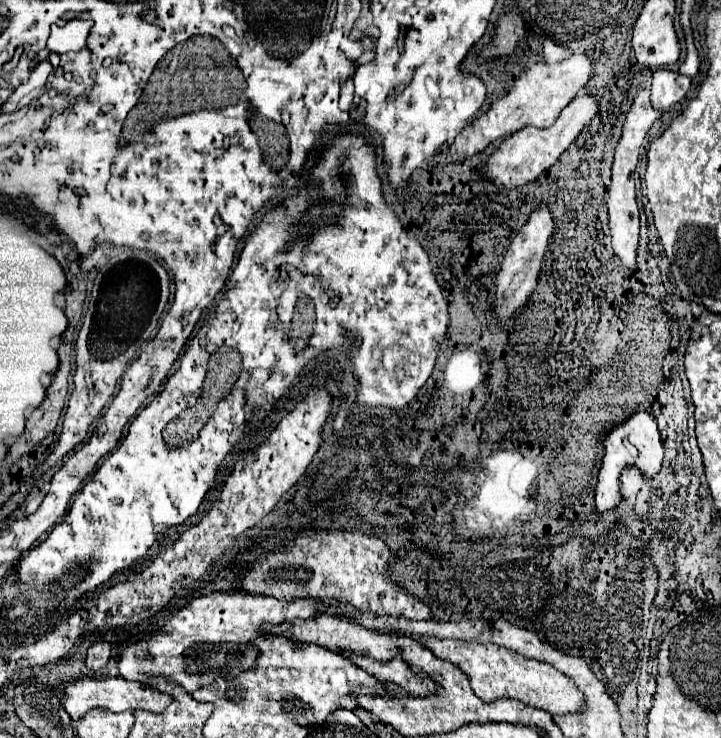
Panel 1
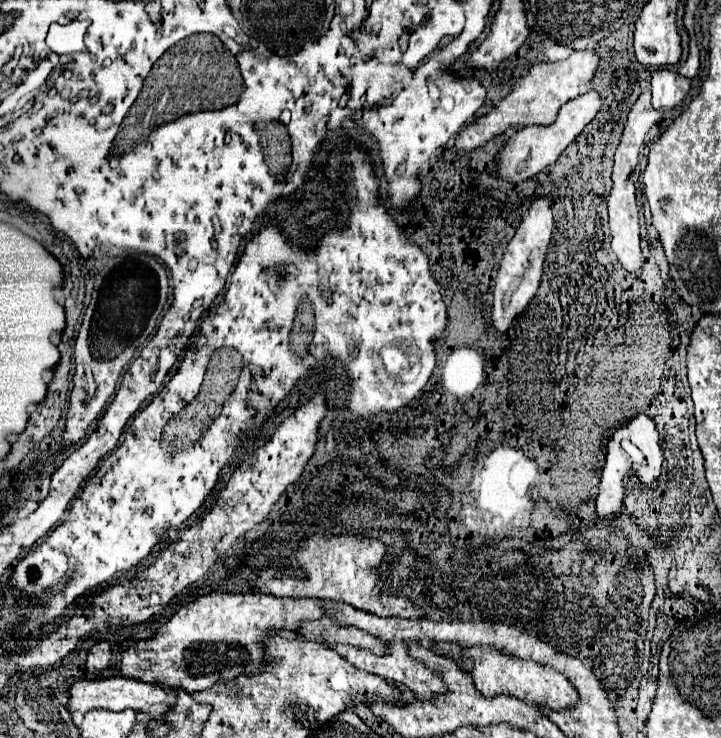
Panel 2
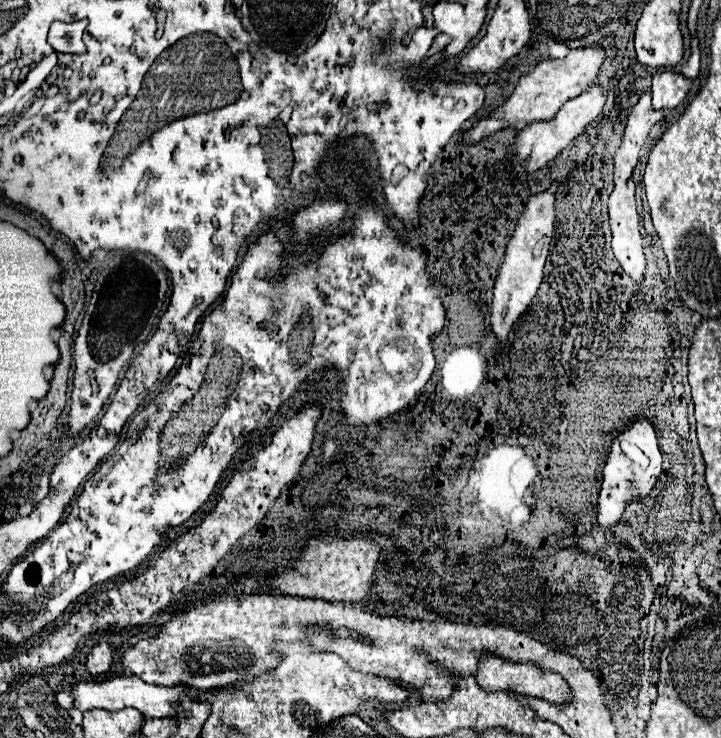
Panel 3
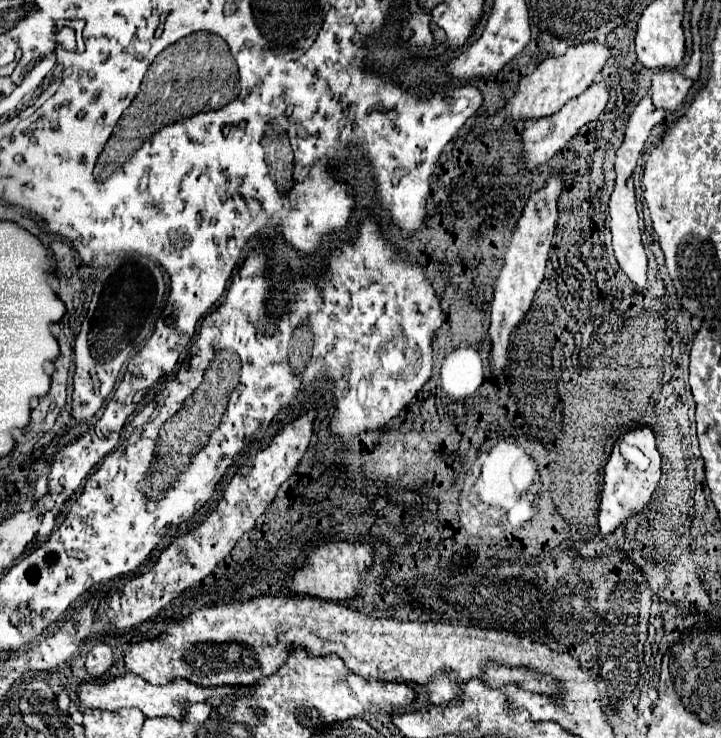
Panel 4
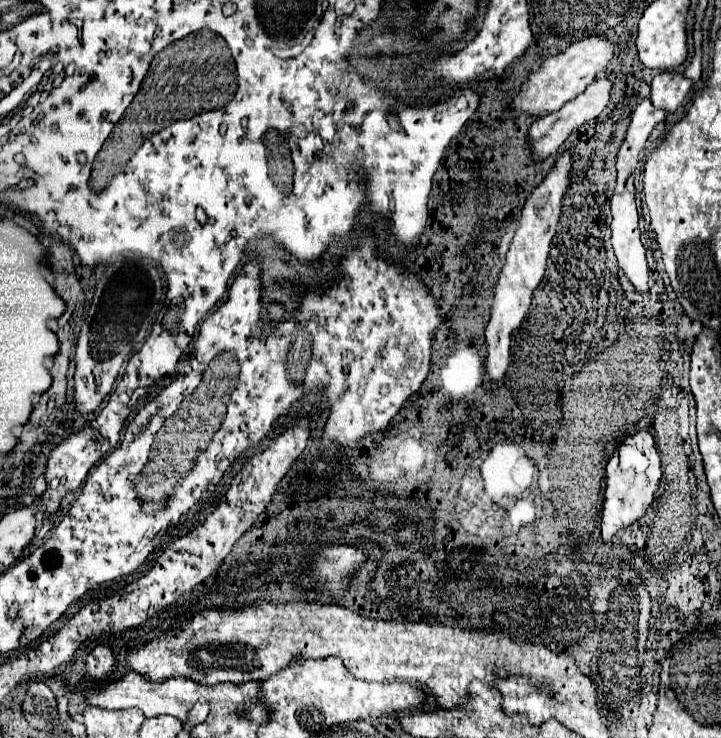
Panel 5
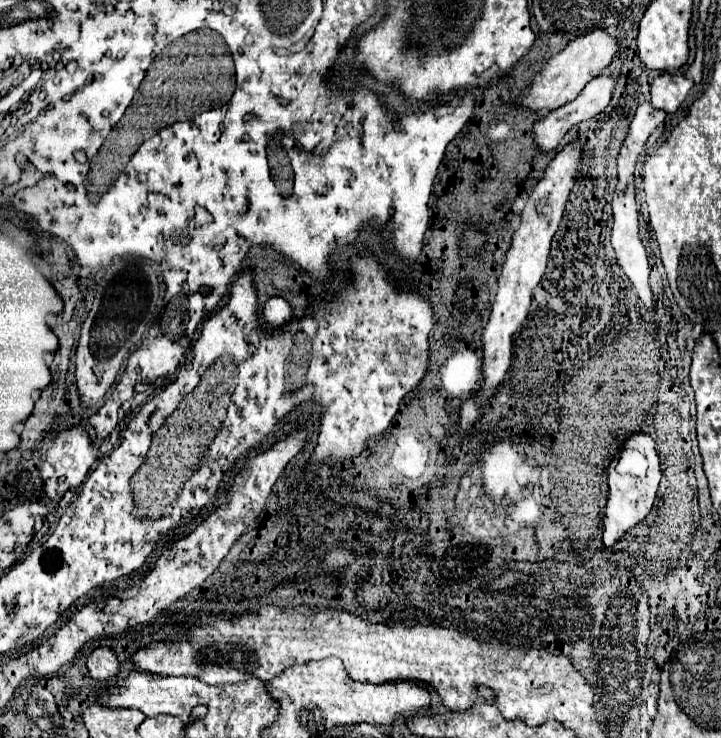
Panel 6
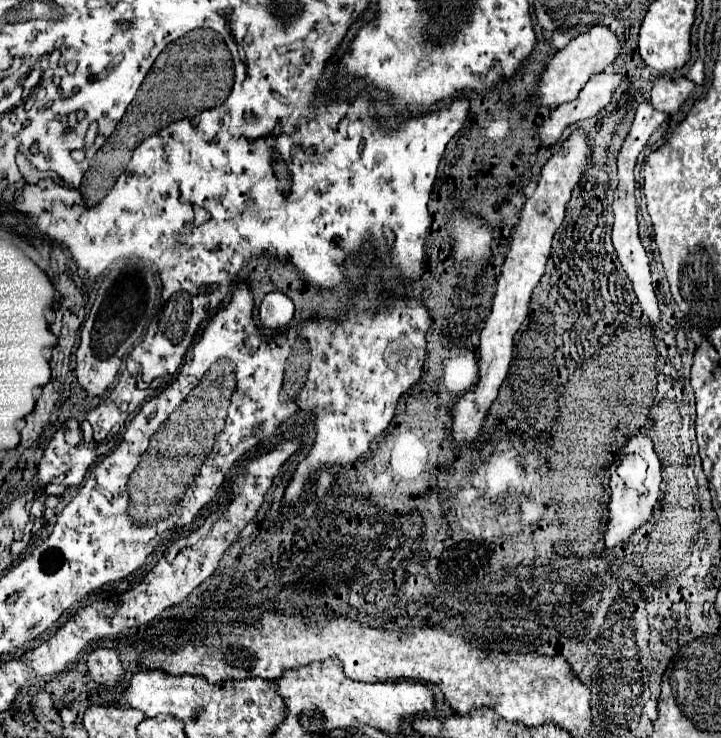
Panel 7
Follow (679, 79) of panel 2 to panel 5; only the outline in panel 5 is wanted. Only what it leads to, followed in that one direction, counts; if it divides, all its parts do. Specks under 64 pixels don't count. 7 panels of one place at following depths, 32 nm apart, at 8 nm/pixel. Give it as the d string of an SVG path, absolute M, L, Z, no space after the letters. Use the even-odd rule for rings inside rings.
M660 72L654 76L650 90L652 90L652 104L654 108L662 108L666 112L674 112L682 100L686 98L688 90L692 88L692 80L684 78L678 72Z

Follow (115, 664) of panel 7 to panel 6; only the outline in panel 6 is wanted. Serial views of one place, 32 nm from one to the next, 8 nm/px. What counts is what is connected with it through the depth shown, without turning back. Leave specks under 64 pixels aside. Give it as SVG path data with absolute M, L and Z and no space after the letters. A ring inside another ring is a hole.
M96 648L90 656L88 656L88 672L94 680L100 682L112 682L118 674L118 660L116 654L110 648ZM96 672L96 674L94 674Z

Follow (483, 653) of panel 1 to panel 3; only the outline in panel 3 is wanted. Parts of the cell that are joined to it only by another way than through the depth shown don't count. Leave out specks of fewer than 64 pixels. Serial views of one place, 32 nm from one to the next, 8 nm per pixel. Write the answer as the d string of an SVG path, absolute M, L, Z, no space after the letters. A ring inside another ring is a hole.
M484 652L480 656L478 670L476 670L474 678L480 684L480 688L484 688L486 692L516 692L520 696L532 696L532 698L546 700L546 702L550 702L554 706L560 706L560 704L566 704L568 700L572 700L572 690L560 678L560 674L542 670L536 664L510 662L510 660L504 660L500 656L496 656L496 654L490 654L490 652Z

